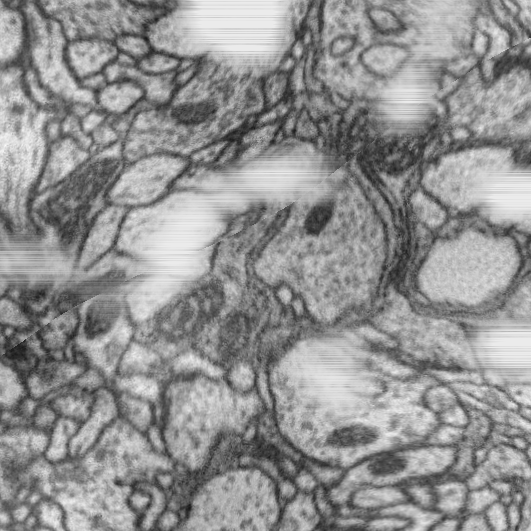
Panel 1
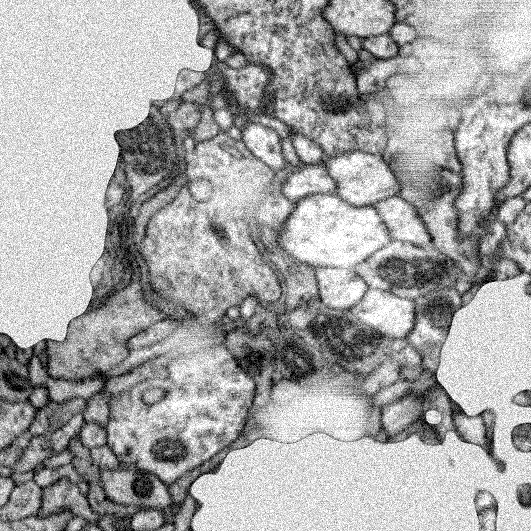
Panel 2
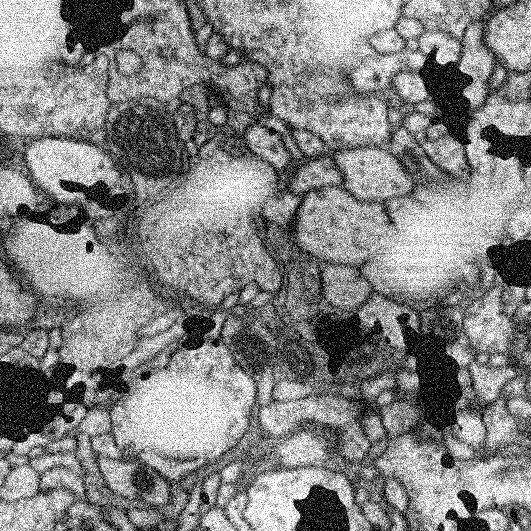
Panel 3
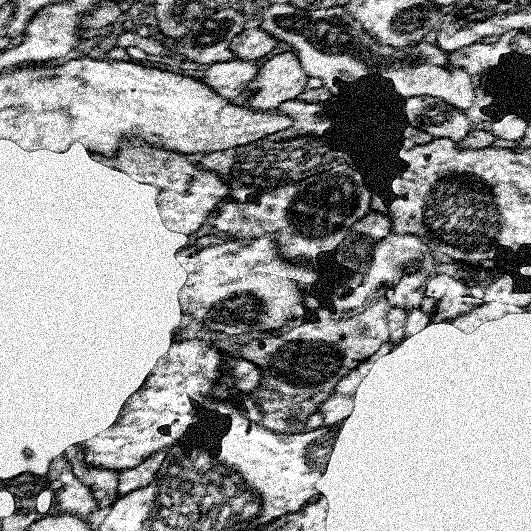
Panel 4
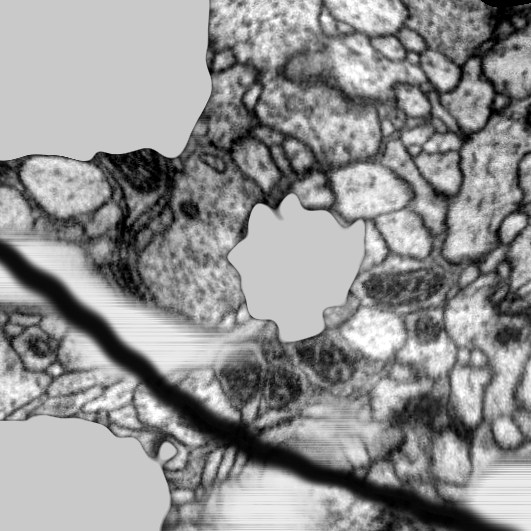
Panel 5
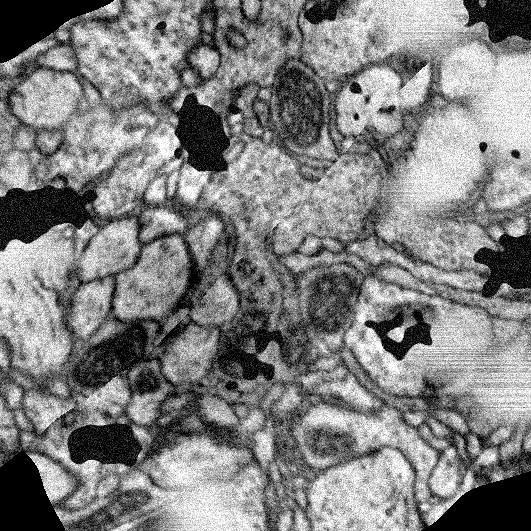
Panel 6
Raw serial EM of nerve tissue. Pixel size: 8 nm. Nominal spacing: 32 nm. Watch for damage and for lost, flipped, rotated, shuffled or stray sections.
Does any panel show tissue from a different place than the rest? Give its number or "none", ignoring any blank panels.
4

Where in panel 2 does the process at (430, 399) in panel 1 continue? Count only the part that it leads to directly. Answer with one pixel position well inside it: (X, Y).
(97, 411)

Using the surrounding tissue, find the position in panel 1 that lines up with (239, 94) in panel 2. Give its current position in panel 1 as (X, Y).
(280, 96)

